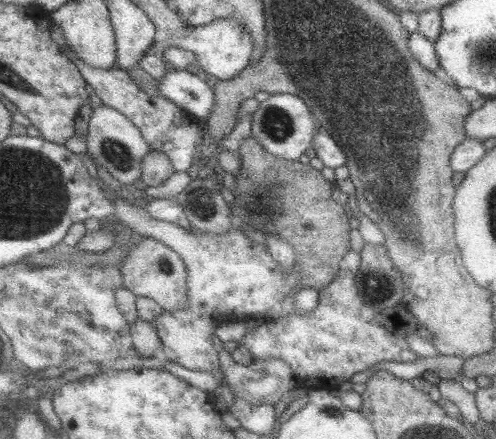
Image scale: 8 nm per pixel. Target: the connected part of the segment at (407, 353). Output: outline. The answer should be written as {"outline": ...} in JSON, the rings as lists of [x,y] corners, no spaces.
{"outline":[[[343,268],[338,277],[320,293],[319,306],[313,312],[291,313],[287,318],[283,316],[257,327],[255,331],[245,337],[243,344],[250,350],[254,360],[275,360],[275,358],[287,360],[295,369],[301,384],[310,388],[337,389],[345,382],[349,382],[355,374],[370,370],[372,366],[383,361],[415,363],[422,358],[409,347],[407,341],[409,334],[419,334],[421,338],[428,341],[434,337],[430,331],[418,323],[415,315],[402,302],[389,309],[383,309],[381,312],[372,310],[362,299],[358,275],[351,269]]]}

